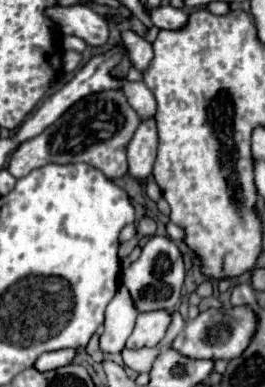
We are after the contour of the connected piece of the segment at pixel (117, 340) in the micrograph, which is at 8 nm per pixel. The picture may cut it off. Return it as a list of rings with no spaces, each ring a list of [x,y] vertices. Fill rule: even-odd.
[[[121,286],[105,312],[105,332],[99,340],[101,350],[109,354],[121,352],[125,348],[129,334],[133,332],[137,316],[139,316],[139,310],[135,308],[135,302],[129,290]]]

